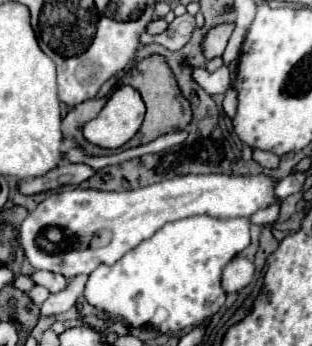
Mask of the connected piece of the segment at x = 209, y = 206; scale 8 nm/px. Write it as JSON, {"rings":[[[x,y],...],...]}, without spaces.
{"rings":[[[176,176],[138,190],[104,192],[64,188],[40,202],[20,226],[20,242],[34,270],[50,270],[66,278],[90,274],[98,264],[116,264],[126,252],[148,240],[162,224],[208,214],[214,218],[252,216],[274,202],[274,184],[266,176]]]}

